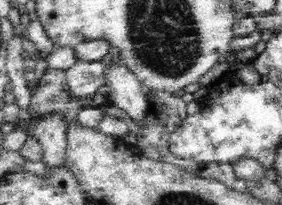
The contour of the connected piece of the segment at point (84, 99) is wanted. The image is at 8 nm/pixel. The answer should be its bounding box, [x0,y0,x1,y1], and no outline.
[65,60,106,107]

